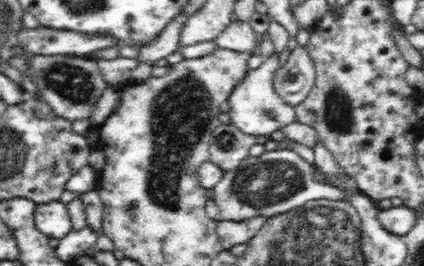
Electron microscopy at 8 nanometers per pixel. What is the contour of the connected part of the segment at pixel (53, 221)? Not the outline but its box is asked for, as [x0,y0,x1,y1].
[34,200,72,238]

